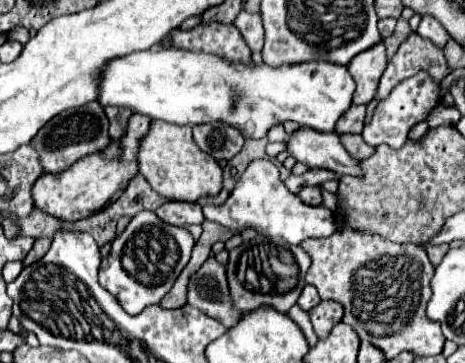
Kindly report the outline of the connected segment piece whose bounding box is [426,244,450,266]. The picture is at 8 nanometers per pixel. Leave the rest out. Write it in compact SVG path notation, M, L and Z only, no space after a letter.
M440 244L440 246L426 246L426 252L428 252L428 258L430 258L430 262L436 266L442 258L444 258L444 254L448 252L448 244Z

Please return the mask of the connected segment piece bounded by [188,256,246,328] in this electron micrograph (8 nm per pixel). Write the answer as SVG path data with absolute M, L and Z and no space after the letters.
M210 256L202 268L190 278L188 284L188 304L200 308L210 318L222 322L226 328L232 328L238 324L238 320L246 314L234 308L228 280L226 280L226 268Z

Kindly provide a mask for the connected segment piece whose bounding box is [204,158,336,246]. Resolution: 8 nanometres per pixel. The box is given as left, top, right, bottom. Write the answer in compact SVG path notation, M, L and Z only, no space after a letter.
M254 160L228 200L220 206L204 206L204 218L218 222L230 230L242 230L246 226L256 228L266 236L280 236L286 242L298 246L308 238L326 238L336 232L334 212L326 206L308 206L296 194L290 194L278 176L278 168L272 160Z

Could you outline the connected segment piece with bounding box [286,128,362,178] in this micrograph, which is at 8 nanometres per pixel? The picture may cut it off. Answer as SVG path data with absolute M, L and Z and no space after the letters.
M300 128L288 136L288 152L302 164L310 168L324 168L340 176L362 178L362 168L356 158L352 158L342 146L338 134L334 132L314 132L310 128Z

